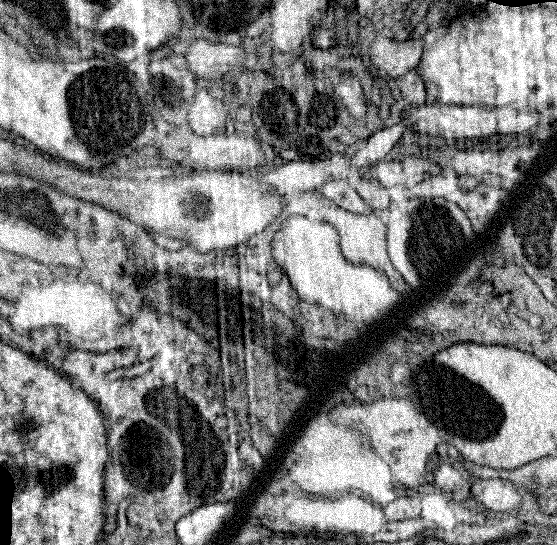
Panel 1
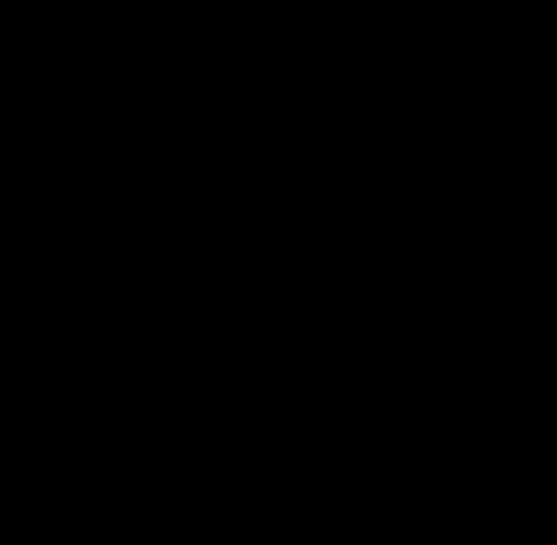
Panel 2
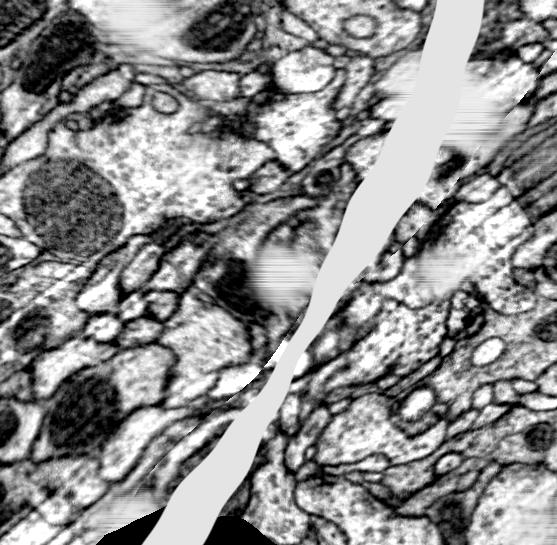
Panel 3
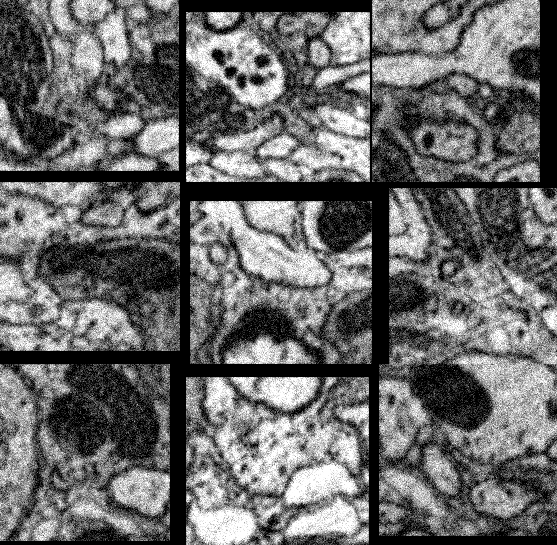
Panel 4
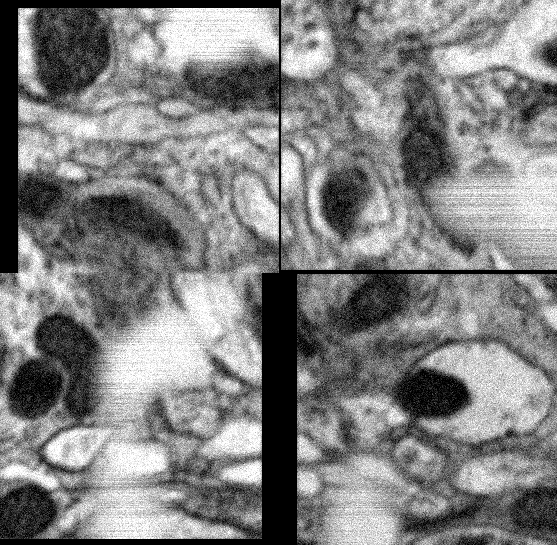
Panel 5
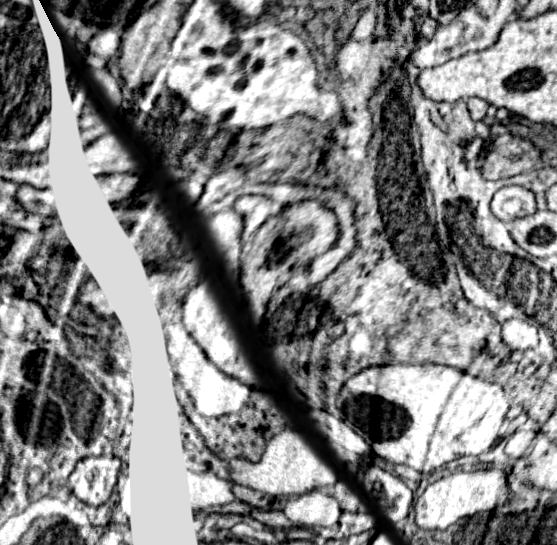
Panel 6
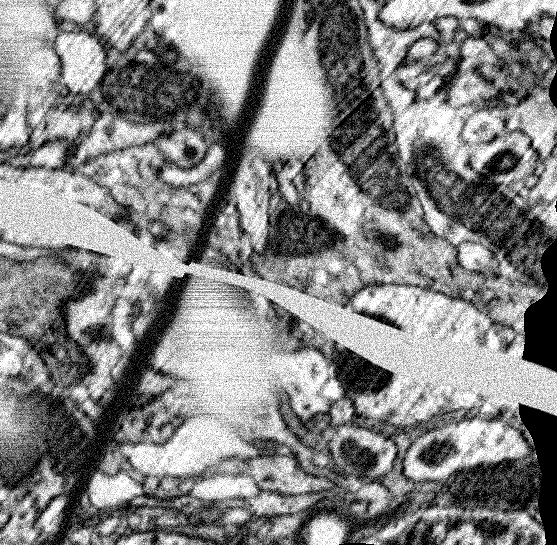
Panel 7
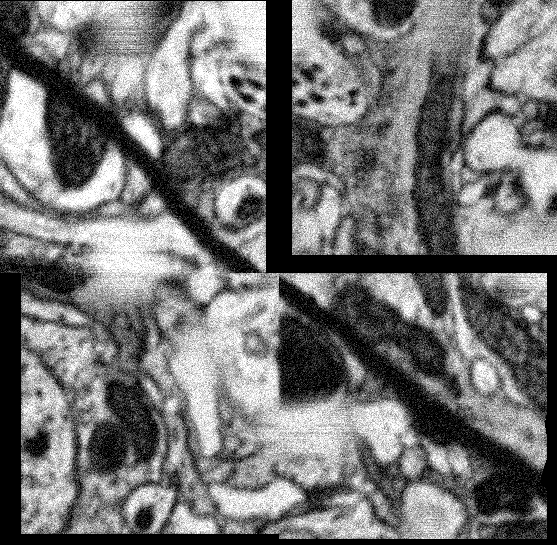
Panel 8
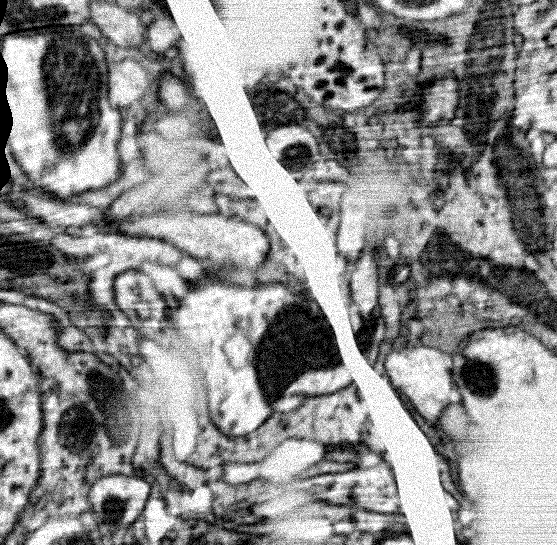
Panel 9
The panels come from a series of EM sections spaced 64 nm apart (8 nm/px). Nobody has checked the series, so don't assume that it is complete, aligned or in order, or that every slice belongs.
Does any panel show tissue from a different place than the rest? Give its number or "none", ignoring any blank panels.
3

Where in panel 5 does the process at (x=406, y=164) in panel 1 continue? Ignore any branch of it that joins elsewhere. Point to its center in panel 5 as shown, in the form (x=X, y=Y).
(x=287, y=121)

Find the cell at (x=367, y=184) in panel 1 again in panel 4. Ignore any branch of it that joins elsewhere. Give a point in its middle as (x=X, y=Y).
(x=283, y=169)

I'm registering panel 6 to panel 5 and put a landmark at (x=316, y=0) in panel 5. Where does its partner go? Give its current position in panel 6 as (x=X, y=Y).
(x=289, y=31)

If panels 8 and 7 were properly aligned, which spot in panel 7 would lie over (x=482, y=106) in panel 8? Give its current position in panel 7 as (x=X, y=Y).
(x=400, y=28)

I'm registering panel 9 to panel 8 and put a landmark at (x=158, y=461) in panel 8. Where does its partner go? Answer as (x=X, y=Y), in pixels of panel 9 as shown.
(x=133, y=454)

